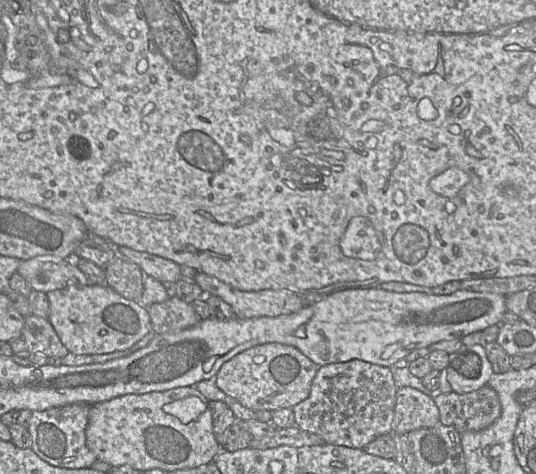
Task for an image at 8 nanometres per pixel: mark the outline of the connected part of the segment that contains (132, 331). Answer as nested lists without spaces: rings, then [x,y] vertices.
[[[106,285],[68,286],[46,293],[49,299],[48,320],[63,345],[76,355],[112,353],[131,348],[152,330],[147,309],[129,300]]]

